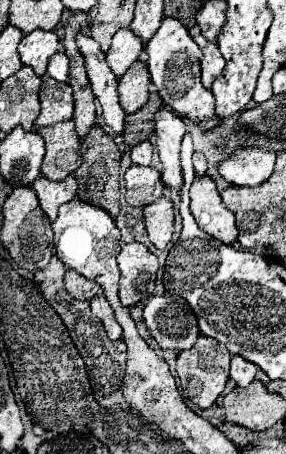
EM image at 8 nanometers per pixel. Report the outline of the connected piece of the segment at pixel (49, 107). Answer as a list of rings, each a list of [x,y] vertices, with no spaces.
[[[51,77],[43,79],[41,91],[41,115],[35,121],[35,127],[47,127],[59,121],[69,121],[73,117],[73,91],[69,83],[59,83]]]

